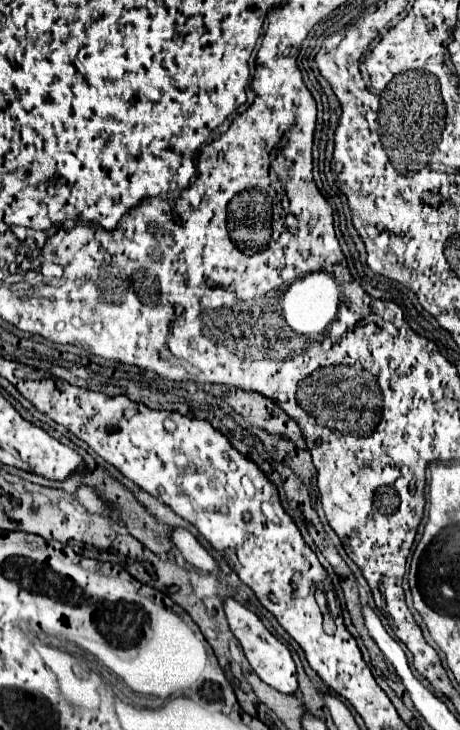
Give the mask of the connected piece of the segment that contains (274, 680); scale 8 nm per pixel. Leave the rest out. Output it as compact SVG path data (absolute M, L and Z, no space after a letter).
M233 598L225 600L225 614L231 626L231 632L237 636L237 640L243 646L243 652L249 660L249 664L253 666L253 670L259 674L259 678L263 682L267 682L269 686L273 686L279 692L295 692L297 690L297 672L295 672L295 662L291 658L291 652L287 650L287 646L283 646L265 626L263 622L245 606L241 606L239 602L235 602Z

